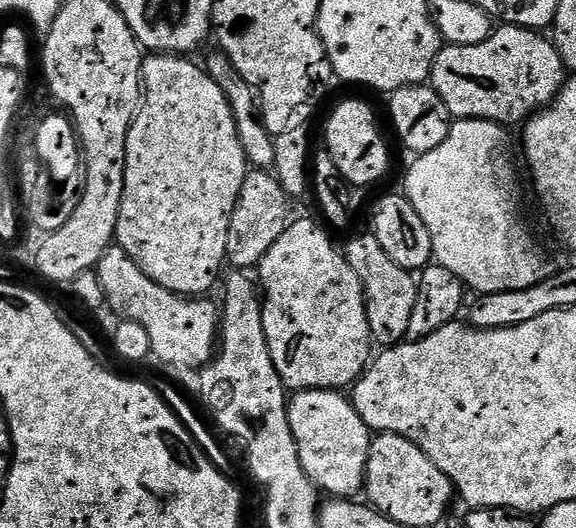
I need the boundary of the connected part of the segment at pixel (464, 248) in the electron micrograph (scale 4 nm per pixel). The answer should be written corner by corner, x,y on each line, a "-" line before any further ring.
456,120
446,142
434,150
417,155
408,168
403,191
418,210
426,230
430,230
435,263
446,266
450,274
458,274
465,289
489,296
506,290
526,290
542,282
550,274
548,260
536,240
528,236
520,221
520,188
516,185
516,164
512,161
509,129
494,120

